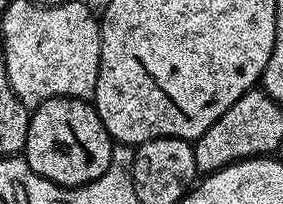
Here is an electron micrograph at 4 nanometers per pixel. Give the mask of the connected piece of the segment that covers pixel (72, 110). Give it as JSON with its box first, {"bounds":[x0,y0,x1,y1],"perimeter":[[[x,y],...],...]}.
{"bounds":[24,96,116,188],"perimeter":[[[57,96],[45,100],[30,112],[24,158],[40,178],[65,188],[80,188],[100,178],[108,170],[116,144],[110,139],[100,114],[89,99]]]}

